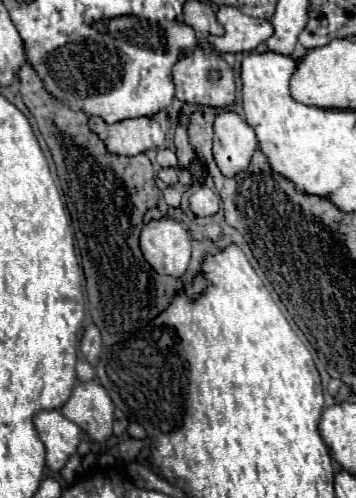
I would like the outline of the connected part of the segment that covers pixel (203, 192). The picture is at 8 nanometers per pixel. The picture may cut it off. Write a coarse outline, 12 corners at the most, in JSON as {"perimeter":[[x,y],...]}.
{"perimeter":[[202,185],[190,195],[194,215],[220,209],[216,191]]}

